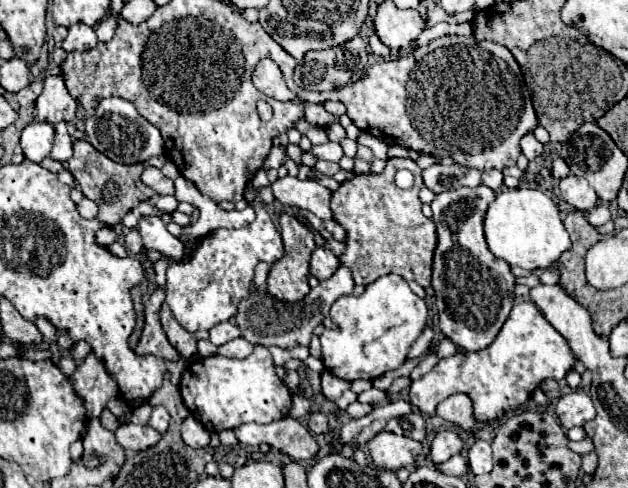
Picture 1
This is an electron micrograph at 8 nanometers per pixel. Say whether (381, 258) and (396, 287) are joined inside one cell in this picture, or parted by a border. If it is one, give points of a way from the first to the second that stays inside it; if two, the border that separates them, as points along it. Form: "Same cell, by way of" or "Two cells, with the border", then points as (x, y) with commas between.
Two cells, with the border (366, 286), (376, 281), (376, 279), (379, 279), (384, 275), (389, 275), (390, 273), (400, 275), (400, 277), (403, 277), (407, 281)

